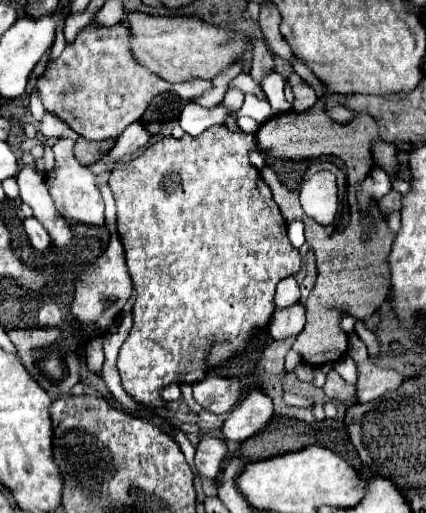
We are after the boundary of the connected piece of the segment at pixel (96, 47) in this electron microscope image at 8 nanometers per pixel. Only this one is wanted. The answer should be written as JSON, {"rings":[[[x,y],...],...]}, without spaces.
{"rings":[[[90,21],[82,31],[78,31],[74,43],[66,45],[62,55],[50,61],[38,77],[36,89],[44,109],[66,121],[78,135],[102,141],[120,137],[130,123],[142,117],[150,101],[160,93],[172,92],[190,101],[194,95],[208,89],[210,83],[206,81],[170,85],[158,75],[154,75],[156,81],[146,79],[152,75],[146,67],[136,67],[136,63],[130,67],[130,35],[130,29],[122,23],[100,27],[96,21]]]}

